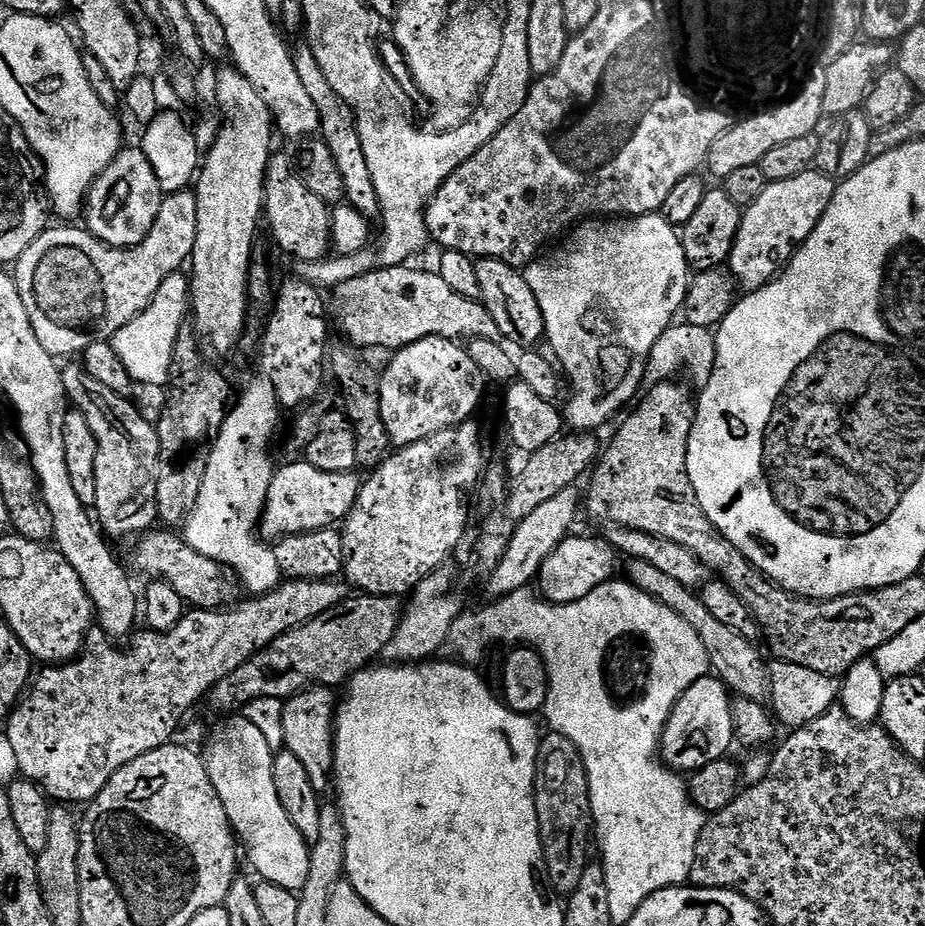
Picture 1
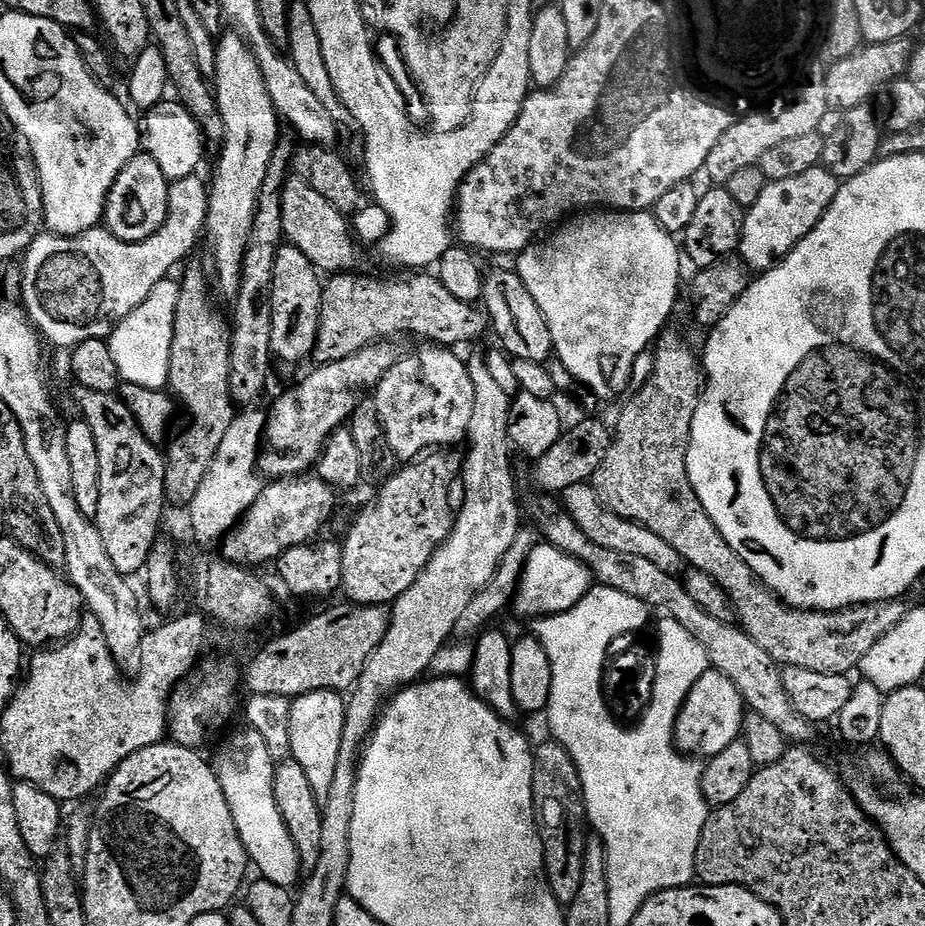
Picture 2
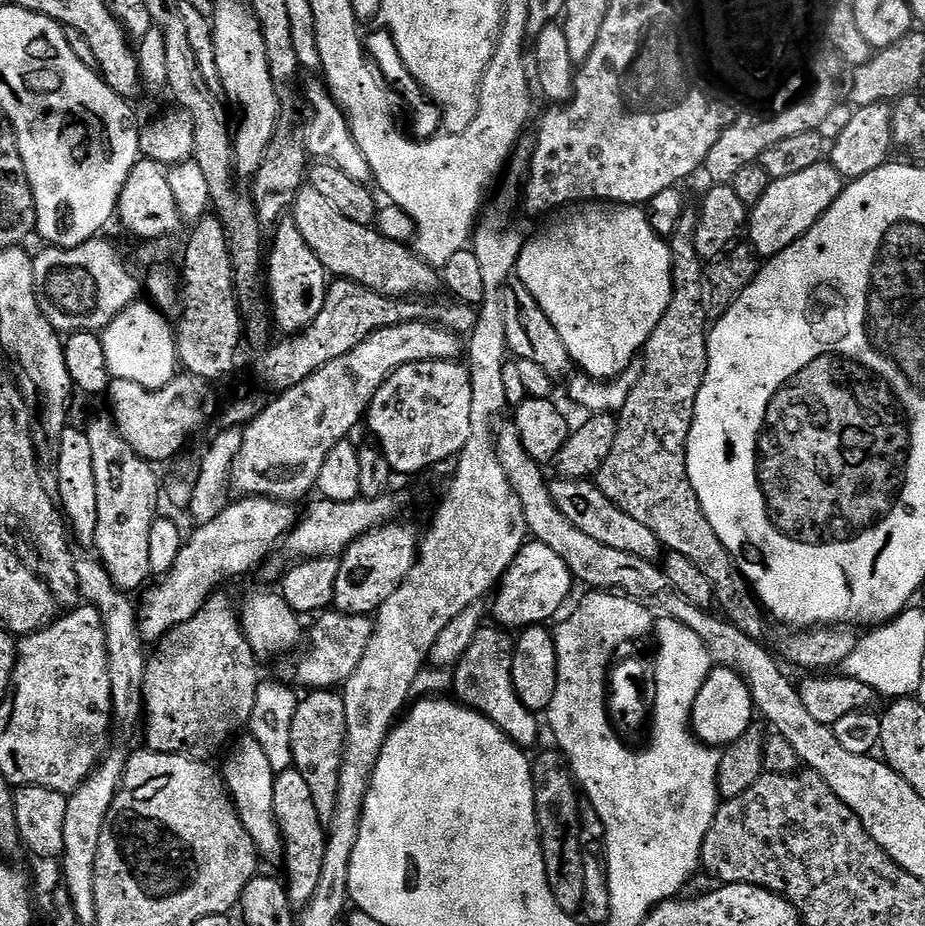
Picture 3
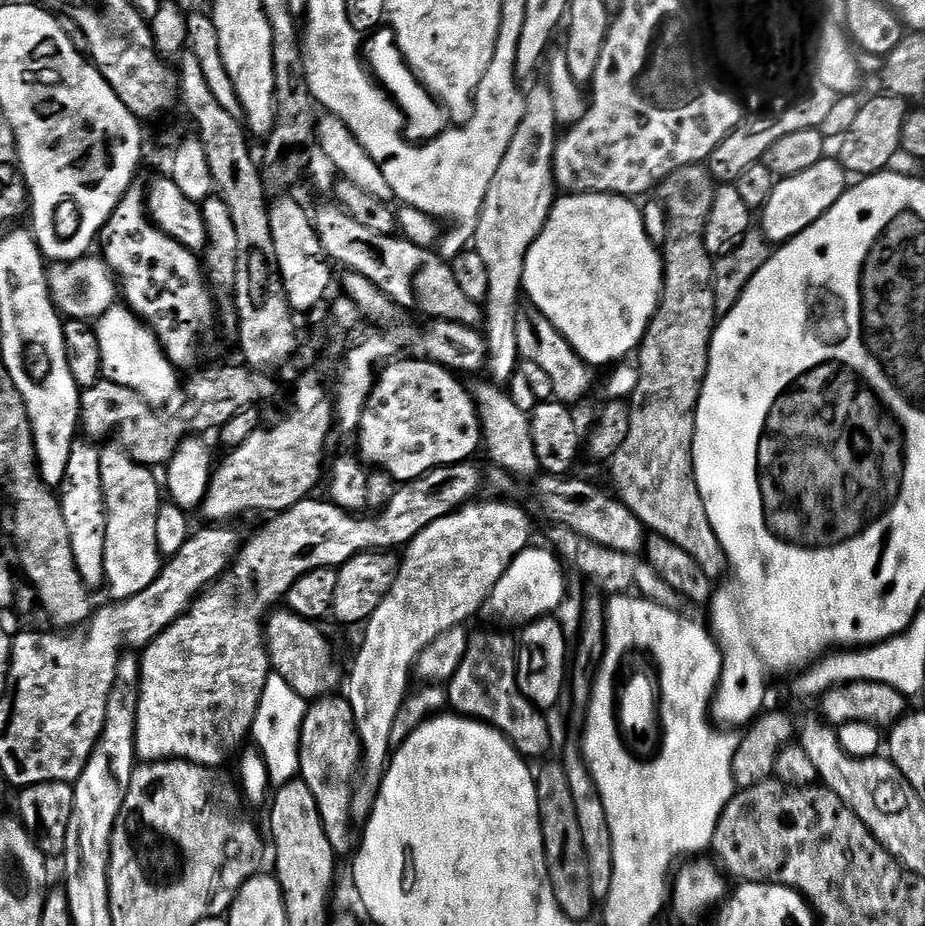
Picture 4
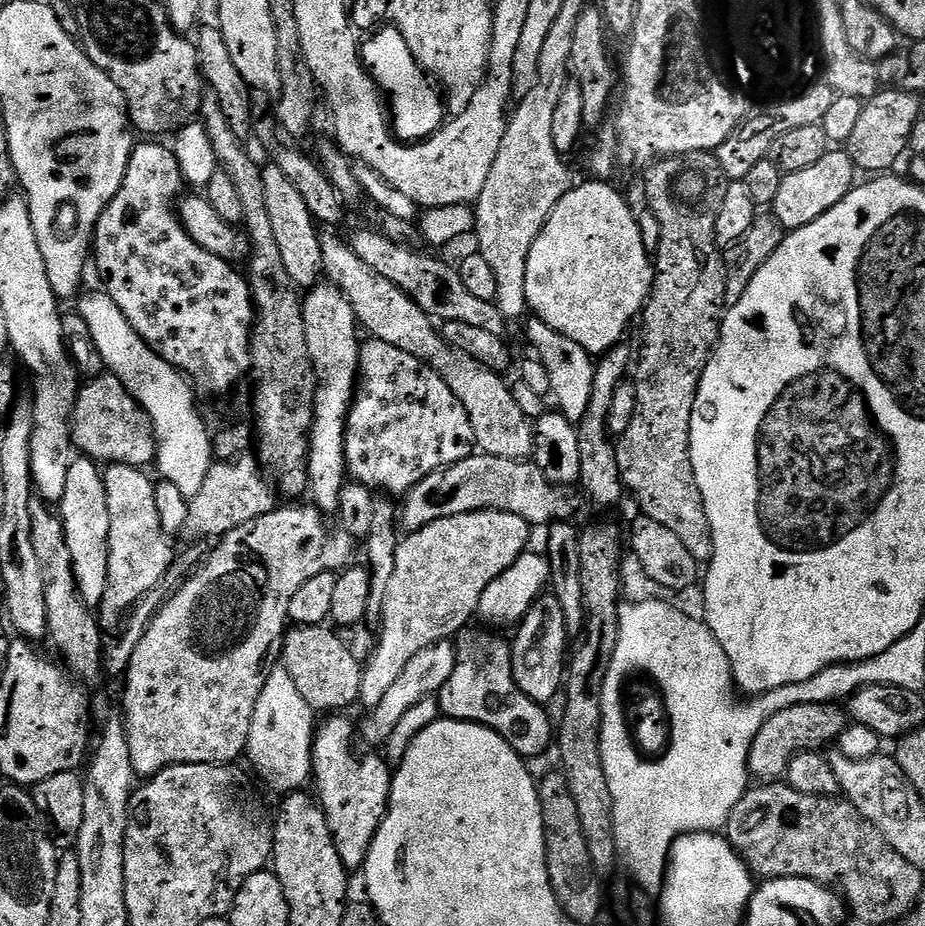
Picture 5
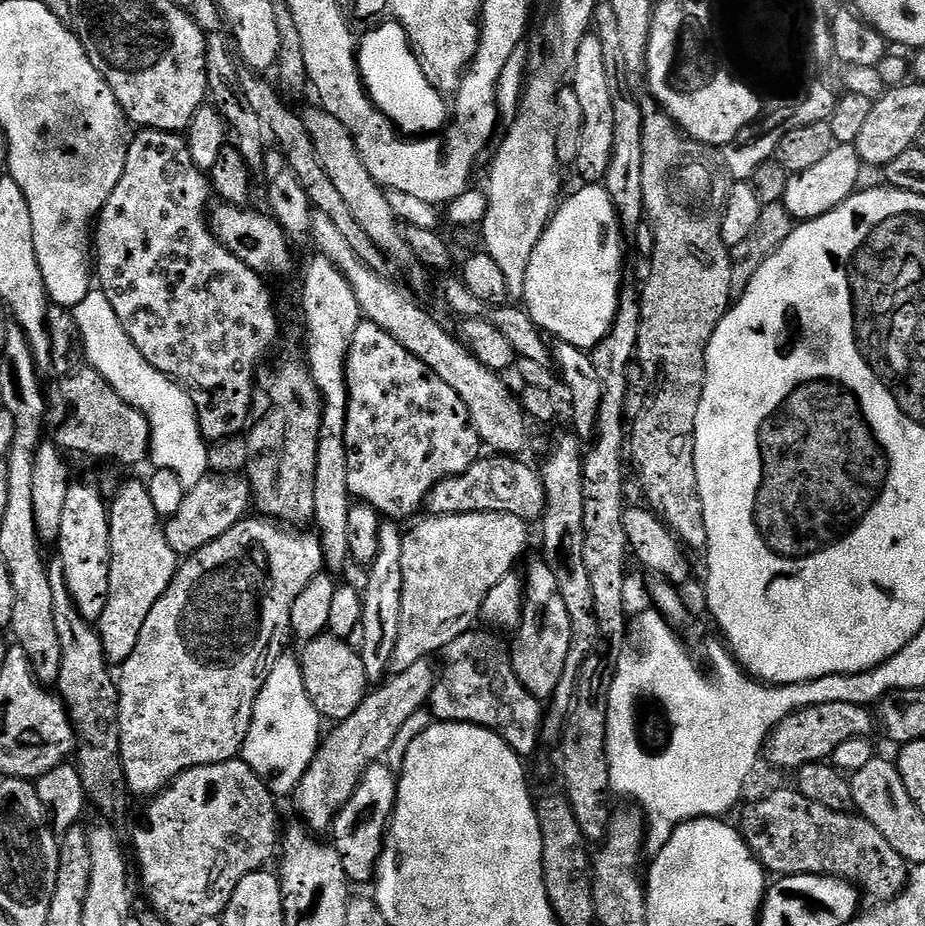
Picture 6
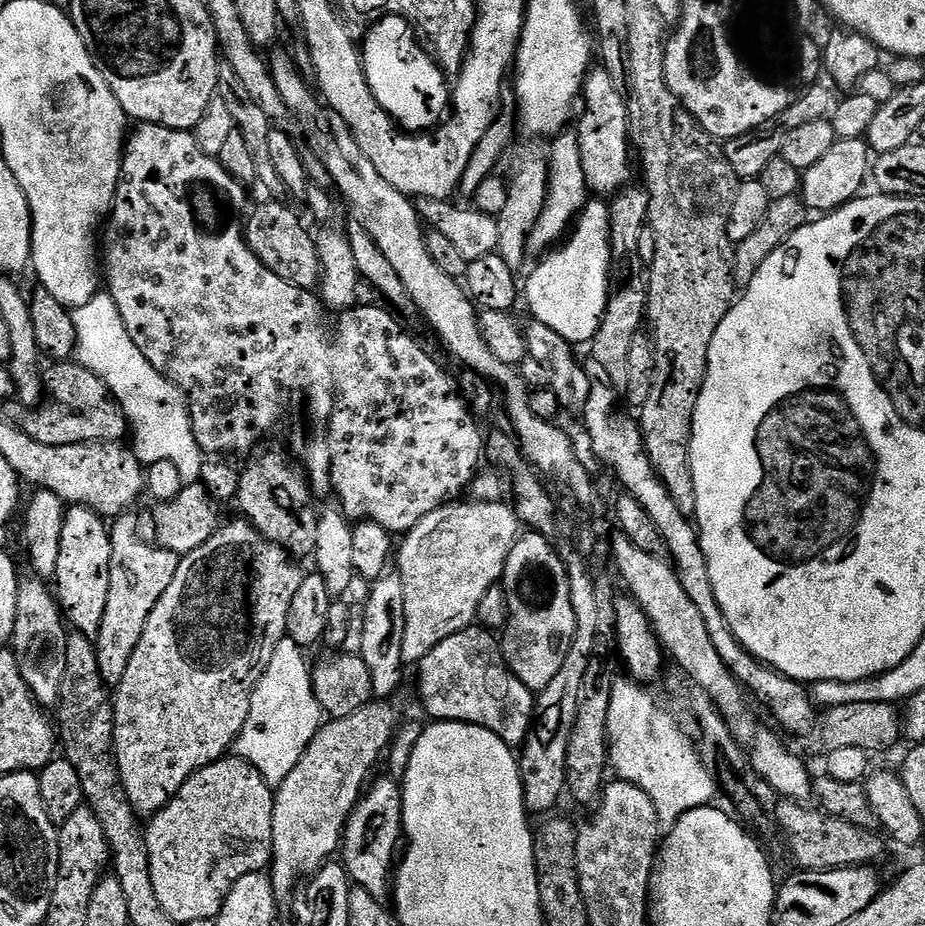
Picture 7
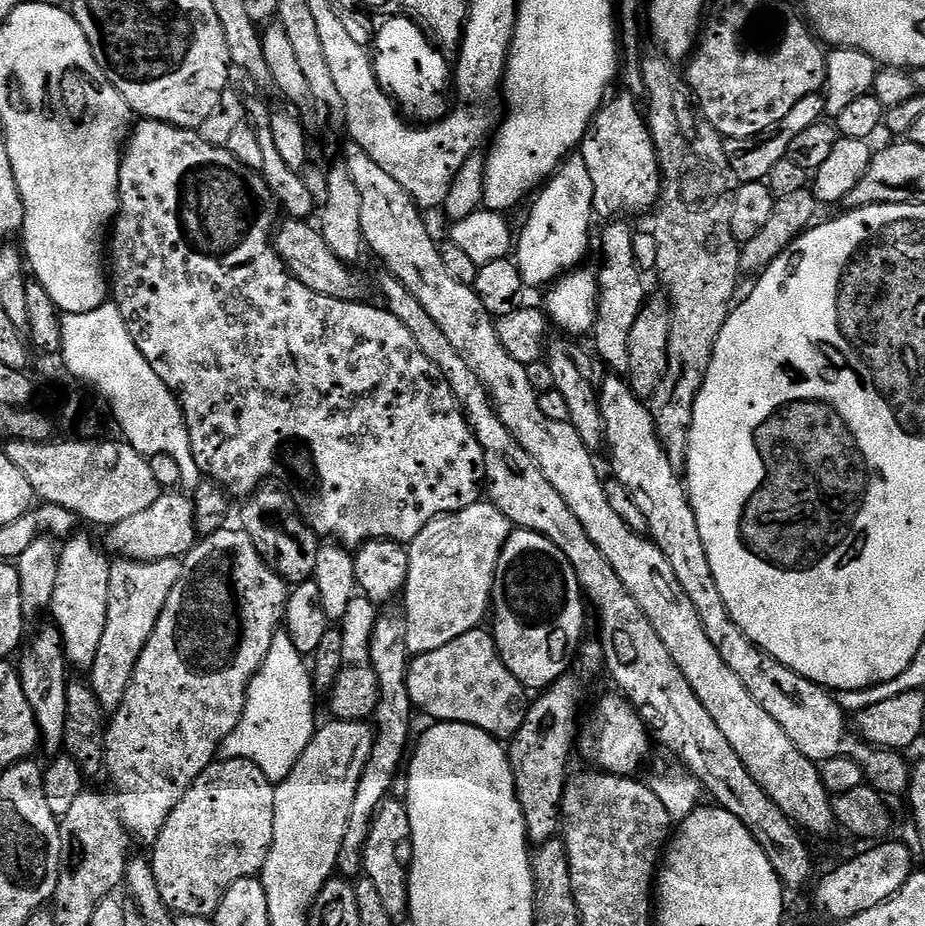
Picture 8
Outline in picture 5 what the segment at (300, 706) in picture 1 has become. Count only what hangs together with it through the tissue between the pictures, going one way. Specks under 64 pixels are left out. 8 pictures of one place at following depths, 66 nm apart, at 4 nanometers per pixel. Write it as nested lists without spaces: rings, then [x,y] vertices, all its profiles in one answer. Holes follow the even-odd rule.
[[[332,714],[327,717],[324,725],[317,727],[312,741],[312,774],[311,779],[316,780],[316,792],[318,803],[324,809],[326,822],[330,826],[330,834],[334,838],[334,846],[338,850],[338,858],[342,858],[345,869],[363,869],[364,859],[368,857],[368,850],[372,845],[376,832],[388,812],[388,795],[392,789],[393,769],[387,760],[359,760],[352,749],[352,732],[354,736],[354,724],[344,714]]]

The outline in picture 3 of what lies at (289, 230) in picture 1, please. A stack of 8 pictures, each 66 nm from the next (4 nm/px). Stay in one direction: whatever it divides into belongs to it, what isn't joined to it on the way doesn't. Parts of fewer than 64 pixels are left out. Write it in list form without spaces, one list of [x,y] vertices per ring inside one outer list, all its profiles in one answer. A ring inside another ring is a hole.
[[[305,184],[303,187],[300,188],[299,194],[295,198],[295,202],[293,204],[293,211],[292,211],[292,219],[294,220],[295,224],[298,226],[298,230],[302,233],[302,238],[305,238],[306,244],[310,246],[312,250],[314,250],[314,254],[316,257],[319,258],[319,261],[322,262],[325,269],[327,269],[329,275],[339,279],[345,280],[352,280],[356,284],[362,285],[366,289],[372,289],[375,293],[380,293],[383,296],[390,297],[392,299],[403,299],[403,298],[410,298],[413,296],[427,296],[426,294],[430,294],[429,296],[435,295],[434,293],[437,289],[440,290],[442,286],[442,280],[439,274],[439,271],[429,265],[429,263],[423,261],[421,257],[417,256],[414,250],[405,243],[400,243],[396,241],[392,241],[384,237],[381,233],[370,227],[367,224],[356,223],[350,220],[350,218],[345,218],[322,194],[318,193],[318,190],[314,190],[312,185]]]

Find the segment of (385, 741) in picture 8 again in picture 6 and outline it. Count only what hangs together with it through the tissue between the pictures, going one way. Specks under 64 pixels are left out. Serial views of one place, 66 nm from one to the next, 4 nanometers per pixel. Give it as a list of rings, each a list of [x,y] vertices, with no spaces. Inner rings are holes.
[[[384,520],[379,526],[378,554],[369,565],[366,586],[363,585],[363,618],[360,627],[362,646],[358,653],[364,662],[368,681],[371,685],[382,684],[387,677],[397,645],[398,626],[400,625],[402,594],[402,546],[403,533],[395,521]]]

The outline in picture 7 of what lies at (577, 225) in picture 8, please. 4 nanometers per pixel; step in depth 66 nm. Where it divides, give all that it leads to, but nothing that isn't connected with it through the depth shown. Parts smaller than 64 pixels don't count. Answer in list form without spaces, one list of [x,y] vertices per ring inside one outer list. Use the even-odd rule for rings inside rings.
[[[566,130],[555,137],[550,155],[550,171],[548,174],[548,197],[544,203],[542,214],[534,226],[528,239],[529,253],[544,254],[553,246],[559,245],[569,235],[585,204],[590,199],[590,189],[586,182],[586,174],[582,170],[582,150],[580,138],[575,131]]]

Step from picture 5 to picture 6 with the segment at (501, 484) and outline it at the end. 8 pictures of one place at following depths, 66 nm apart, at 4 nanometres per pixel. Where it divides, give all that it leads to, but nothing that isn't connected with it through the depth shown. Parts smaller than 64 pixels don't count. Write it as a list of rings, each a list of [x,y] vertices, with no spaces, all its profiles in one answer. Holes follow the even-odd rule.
[[[488,454],[476,461],[460,476],[449,476],[426,501],[429,517],[461,516],[479,512],[501,512],[525,522],[539,521],[544,515],[545,499],[541,473],[523,464],[512,454]]]

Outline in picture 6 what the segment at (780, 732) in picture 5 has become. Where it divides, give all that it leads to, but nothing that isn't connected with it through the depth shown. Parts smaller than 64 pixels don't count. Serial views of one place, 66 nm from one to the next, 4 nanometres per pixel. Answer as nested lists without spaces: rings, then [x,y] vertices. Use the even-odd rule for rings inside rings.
[[[826,702],[822,706],[802,708],[790,714],[768,735],[766,760],[776,768],[799,770],[808,764],[819,765],[832,758],[838,746],[851,739],[865,739],[872,734],[872,716],[867,707],[850,702]]]

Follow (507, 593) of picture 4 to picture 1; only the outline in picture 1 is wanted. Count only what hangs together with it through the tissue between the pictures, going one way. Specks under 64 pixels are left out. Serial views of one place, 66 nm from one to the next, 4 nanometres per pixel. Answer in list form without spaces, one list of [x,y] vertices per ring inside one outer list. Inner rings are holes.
[[[570,534],[542,562],[538,577],[538,592],[549,604],[569,604],[578,602],[578,598],[586,598],[590,590],[598,590],[598,586],[607,584],[617,575],[616,560],[618,553],[607,539],[595,540],[592,536],[576,536]]]

